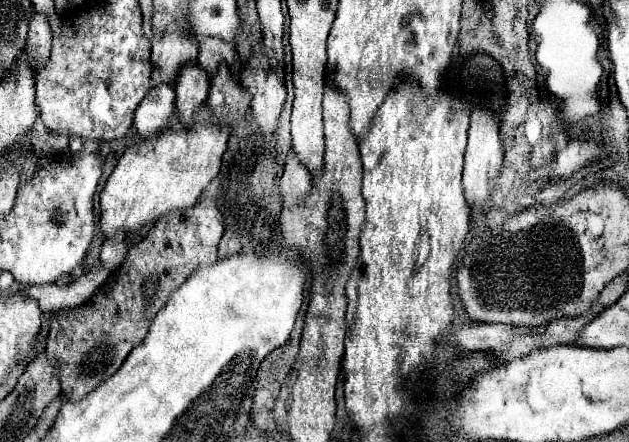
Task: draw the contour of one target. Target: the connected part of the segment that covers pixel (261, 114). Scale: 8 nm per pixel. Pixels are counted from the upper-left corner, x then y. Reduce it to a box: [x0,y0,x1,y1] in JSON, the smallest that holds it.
[241,45,285,135]

